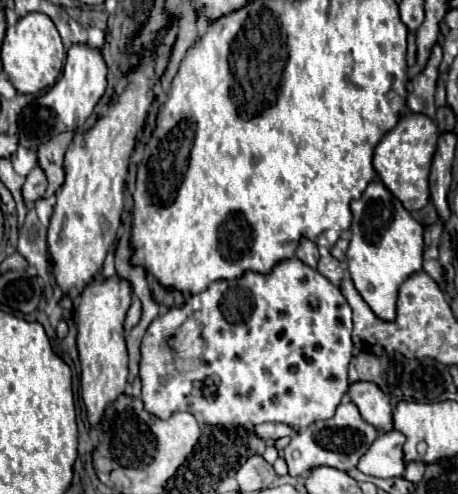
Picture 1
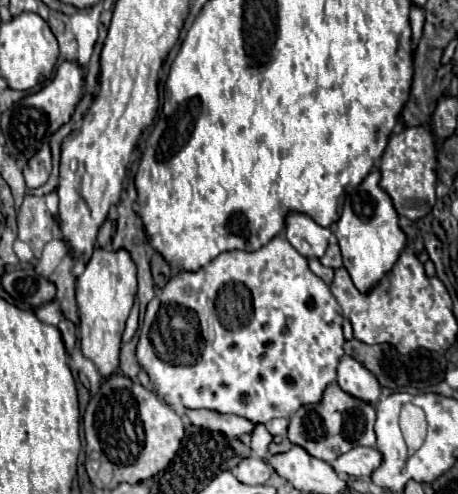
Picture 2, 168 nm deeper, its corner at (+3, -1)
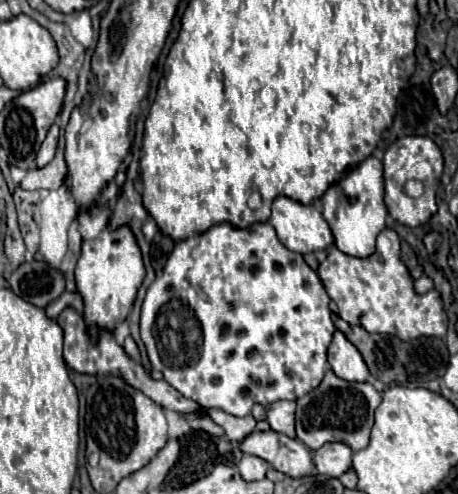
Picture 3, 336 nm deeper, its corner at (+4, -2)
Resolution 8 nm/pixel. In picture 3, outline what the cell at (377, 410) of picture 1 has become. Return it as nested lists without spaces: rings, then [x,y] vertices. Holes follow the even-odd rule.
[[[335,330],[333,340],[327,350],[329,366],[331,370],[341,376],[343,380],[369,380],[369,370],[365,368],[363,356],[357,352],[357,348],[345,338],[343,332]]]

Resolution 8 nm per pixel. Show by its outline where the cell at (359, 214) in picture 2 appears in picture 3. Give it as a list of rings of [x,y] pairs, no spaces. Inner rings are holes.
[[[369,156],[363,162],[349,166],[345,170],[343,178],[333,182],[325,190],[325,194],[321,196],[321,202],[323,202],[323,216],[325,216],[327,224],[331,226],[337,248],[341,252],[349,252],[351,256],[369,256],[369,252],[373,252],[373,248],[375,248],[377,232],[381,232],[381,228],[385,228],[385,218],[387,218],[387,208],[383,202],[383,164],[381,164],[381,160],[377,160],[375,156]]]

